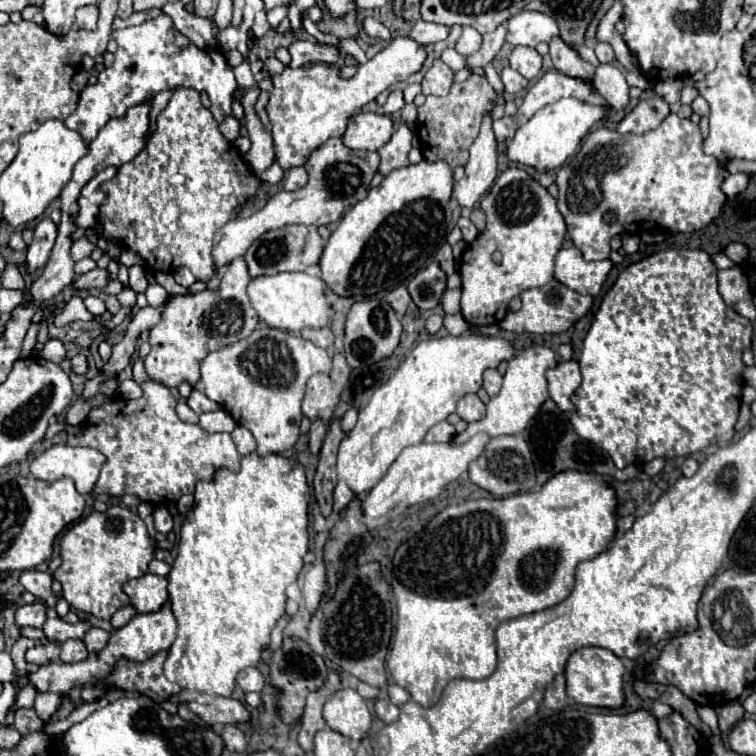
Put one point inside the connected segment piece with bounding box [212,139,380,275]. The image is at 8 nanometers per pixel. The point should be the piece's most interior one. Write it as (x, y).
(339, 178)

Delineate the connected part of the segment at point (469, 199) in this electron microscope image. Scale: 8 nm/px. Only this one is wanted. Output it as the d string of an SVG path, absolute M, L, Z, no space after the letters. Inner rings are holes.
M496 97L492 109L482 117L480 135L470 147L470 159L464 167L464 177L454 183L454 197L462 207L476 207L482 195L490 189L496 179L496 139L492 123L504 117L504 97Z

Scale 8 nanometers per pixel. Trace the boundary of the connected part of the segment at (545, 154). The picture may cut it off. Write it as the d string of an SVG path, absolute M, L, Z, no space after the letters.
M576 97L560 99L552 105L542 107L528 123L524 123L516 135L508 141L508 159L518 165L534 167L538 171L552 171L558 169L574 151L578 149L584 135L588 135L590 127L602 121L610 111L610 105L592 105L584 103Z

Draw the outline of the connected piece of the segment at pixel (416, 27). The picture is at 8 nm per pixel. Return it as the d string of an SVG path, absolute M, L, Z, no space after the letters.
M416 21L410 29L410 37L418 43L436 43L436 41L444 41L448 37L450 29L444 25L436 25L436 23L426 23L426 21Z

